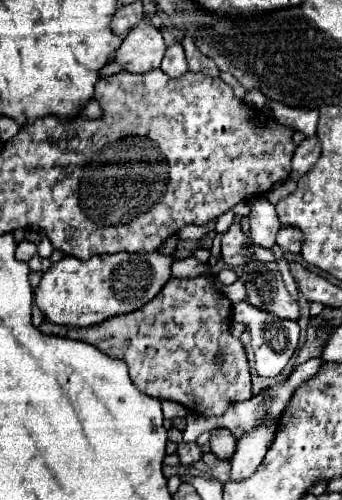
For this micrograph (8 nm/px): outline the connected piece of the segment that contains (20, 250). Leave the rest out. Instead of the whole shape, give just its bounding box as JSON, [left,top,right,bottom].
[16,241,36,261]

